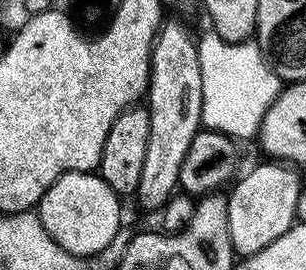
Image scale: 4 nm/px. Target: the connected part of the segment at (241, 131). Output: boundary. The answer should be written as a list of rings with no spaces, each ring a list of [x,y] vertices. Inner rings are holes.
[[[214,32],[200,35],[197,51],[199,52],[199,68],[203,68],[203,116],[201,125],[207,130],[216,130],[228,134],[234,140],[249,138],[261,129],[261,121],[277,95],[283,89],[282,79],[277,77],[264,50],[256,41],[248,40],[241,43],[228,43]]]

